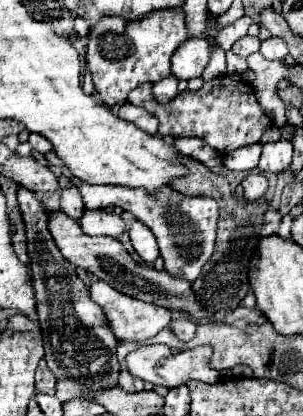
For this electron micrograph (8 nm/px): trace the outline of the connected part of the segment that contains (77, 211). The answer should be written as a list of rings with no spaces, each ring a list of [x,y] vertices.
[[[74,184],[70,188],[62,190],[62,200],[60,200],[60,210],[70,216],[72,220],[80,220],[80,216],[84,214],[82,208],[82,198],[78,198],[78,188],[74,188]]]

